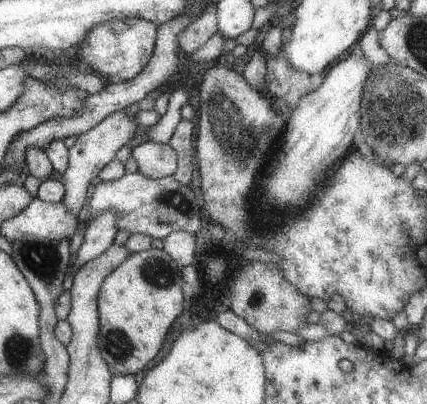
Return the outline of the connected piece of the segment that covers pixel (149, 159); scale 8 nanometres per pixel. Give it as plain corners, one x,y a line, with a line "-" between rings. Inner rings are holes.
142,142
132,150
132,156
138,164
138,174
160,180
166,176
172,176
176,172
178,160
176,152
168,144
156,144
156,142

